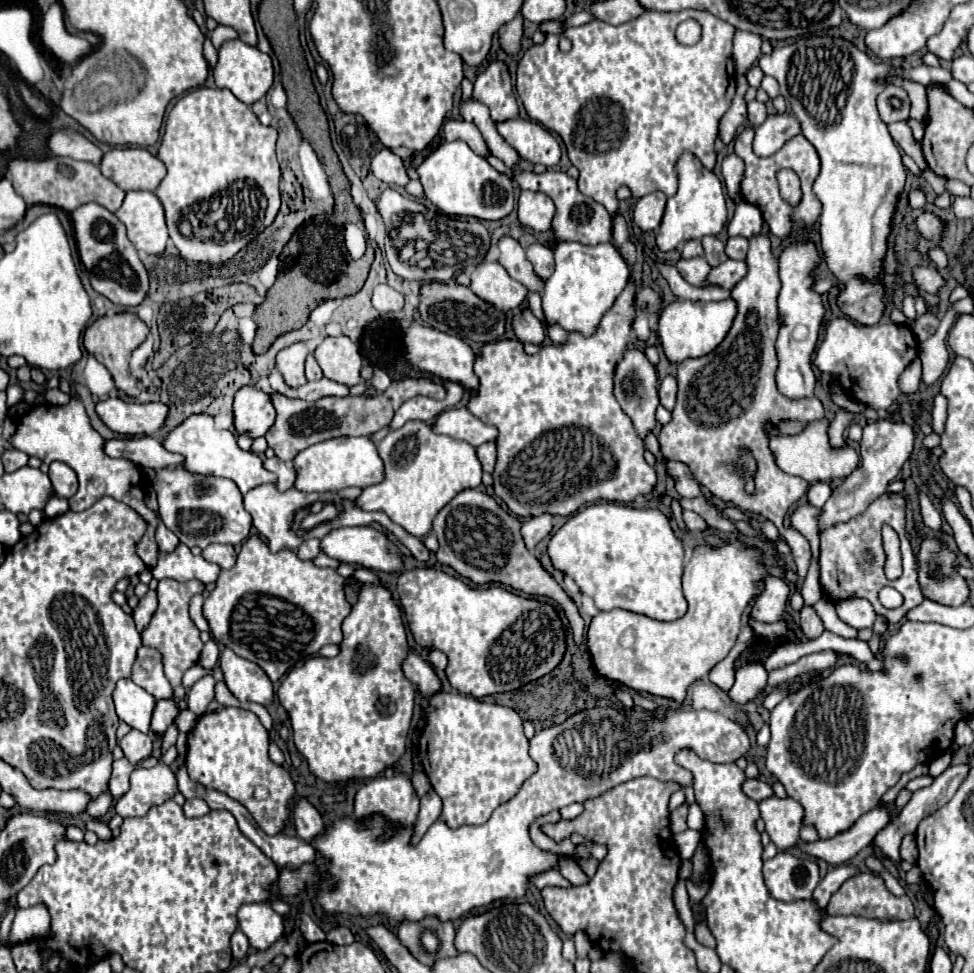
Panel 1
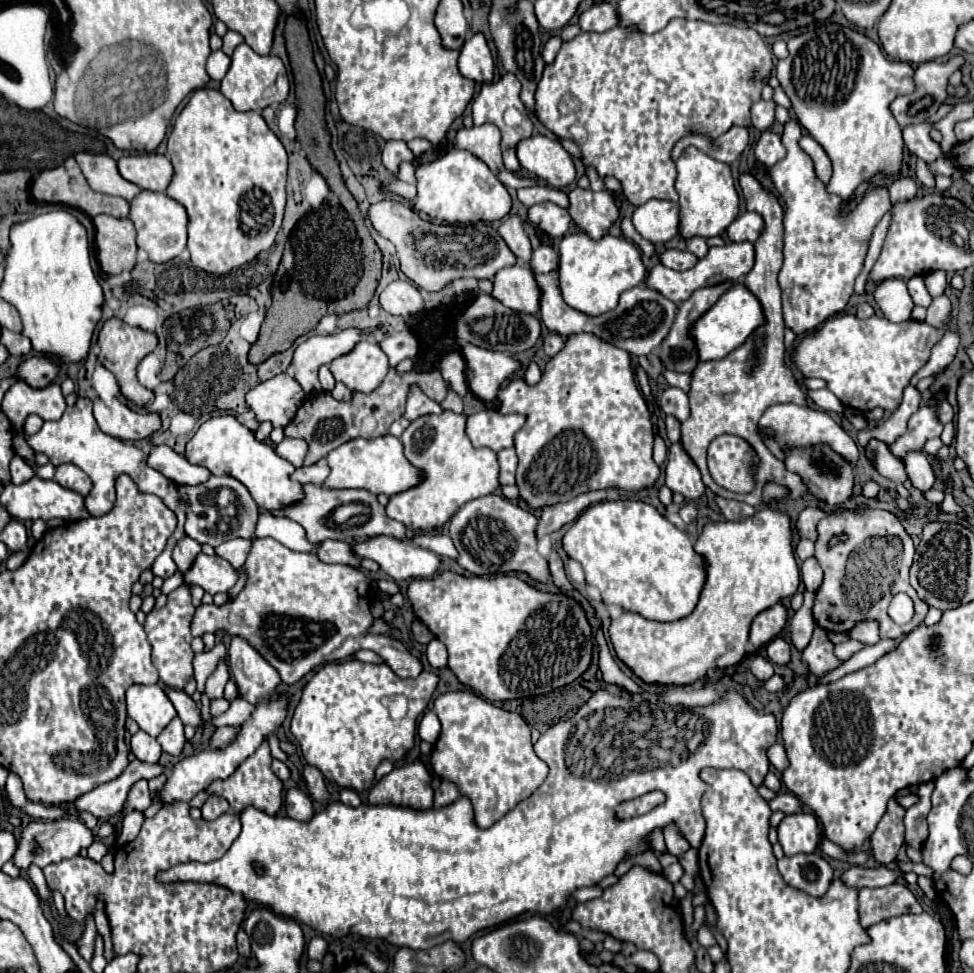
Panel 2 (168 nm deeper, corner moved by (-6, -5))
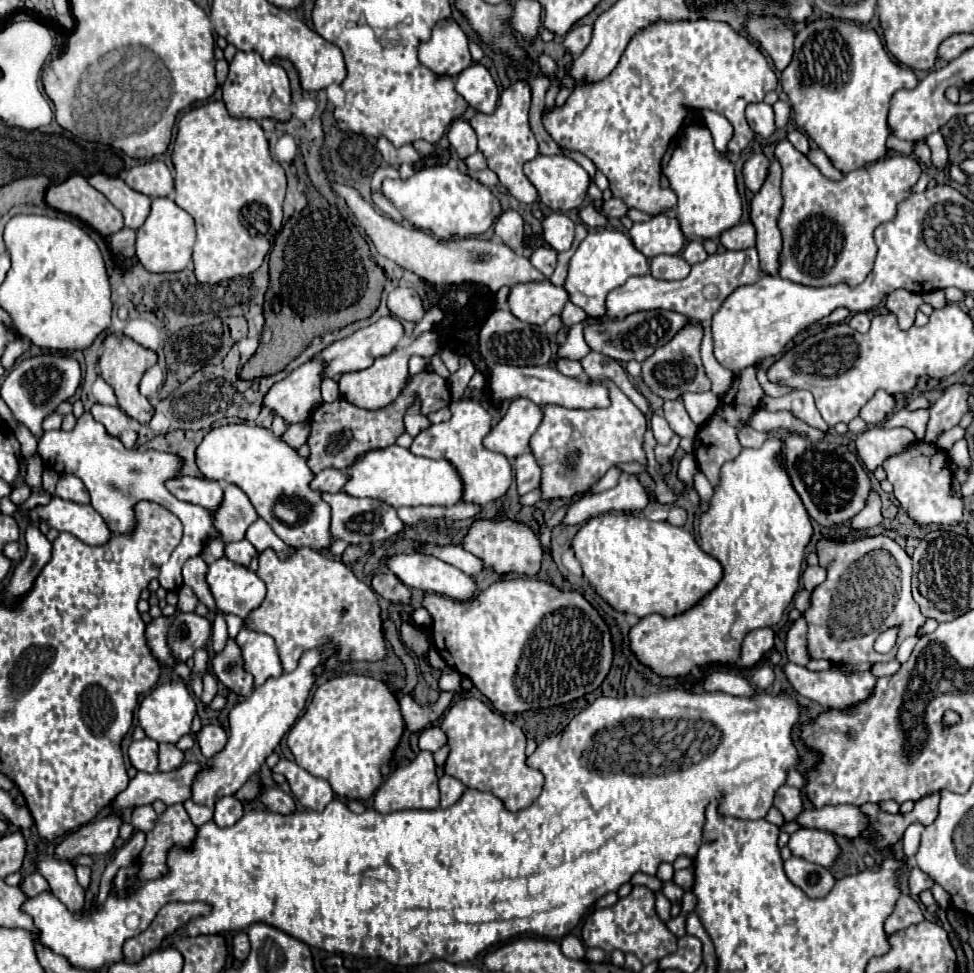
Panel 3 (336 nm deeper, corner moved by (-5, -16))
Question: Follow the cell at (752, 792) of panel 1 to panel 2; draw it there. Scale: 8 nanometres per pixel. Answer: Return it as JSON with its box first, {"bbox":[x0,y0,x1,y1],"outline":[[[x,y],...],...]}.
{"bbox":[768,793,804,815],"outline":[[[790,793],[776,795],[768,805],[770,805],[772,811],[784,811],[786,815],[790,815],[790,813],[802,813],[804,811],[804,803],[796,795],[790,795]]]}

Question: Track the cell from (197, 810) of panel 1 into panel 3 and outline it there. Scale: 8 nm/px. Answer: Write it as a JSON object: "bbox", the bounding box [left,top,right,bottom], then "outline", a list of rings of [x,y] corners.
{"bbox":[213,796,243,826],"outline":[[[225,796],[215,804],[213,822],[217,826],[233,826],[243,816],[243,804],[233,796]]]}

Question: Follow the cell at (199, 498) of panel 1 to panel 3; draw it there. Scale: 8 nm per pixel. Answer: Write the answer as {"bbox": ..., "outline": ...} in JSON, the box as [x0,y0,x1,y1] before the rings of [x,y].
{"bbox":[213,484,257,542],"outline":[[[227,484],[223,502],[213,512],[213,526],[221,542],[239,542],[245,538],[247,528],[257,520],[257,512],[245,492],[235,484]]]}

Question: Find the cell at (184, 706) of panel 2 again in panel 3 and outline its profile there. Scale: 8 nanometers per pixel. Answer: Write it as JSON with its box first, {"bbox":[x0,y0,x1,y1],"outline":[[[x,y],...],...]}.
{"bbox":[195,724,227,758],"outline":[[[205,724],[201,726],[201,730],[195,734],[195,740],[199,742],[201,746],[201,752],[205,758],[211,758],[213,754],[217,754],[225,742],[227,742],[227,734],[221,726],[217,724]]]}

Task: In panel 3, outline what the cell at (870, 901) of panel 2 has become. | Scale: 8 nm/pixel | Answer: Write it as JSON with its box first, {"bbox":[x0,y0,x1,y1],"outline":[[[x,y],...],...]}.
{"bbox":[883,894,923,934],"outline":[[[903,894],[897,900],[891,916],[887,916],[883,928],[885,928],[887,934],[895,934],[895,932],[899,932],[899,930],[903,930],[911,924],[919,924],[919,922],[923,922],[923,912],[921,912],[919,904],[911,896]]]}

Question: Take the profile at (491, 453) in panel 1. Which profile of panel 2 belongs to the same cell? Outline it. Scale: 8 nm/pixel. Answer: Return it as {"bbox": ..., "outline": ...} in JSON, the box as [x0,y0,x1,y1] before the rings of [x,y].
{"bbox":[498,447,518,485],"outline":[[[512,447],[498,451],[498,461],[500,461],[500,483],[514,485],[516,483],[516,465],[518,465],[516,451]]]}

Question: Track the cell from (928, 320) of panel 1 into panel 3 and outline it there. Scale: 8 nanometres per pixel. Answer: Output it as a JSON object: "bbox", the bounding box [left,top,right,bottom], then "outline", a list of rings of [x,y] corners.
{"bbox":[923,290,947,310],"outline":[[[931,290],[931,292],[927,292],[927,294],[923,296],[923,300],[925,300],[927,304],[931,304],[935,310],[937,310],[937,308],[943,308],[943,306],[947,304],[947,300],[945,300],[945,296],[943,296],[941,290]]]}

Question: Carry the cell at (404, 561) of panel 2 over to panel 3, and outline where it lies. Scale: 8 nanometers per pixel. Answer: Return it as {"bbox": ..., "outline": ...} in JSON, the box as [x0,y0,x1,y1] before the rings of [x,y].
{"bbox":[385,552,475,600],"outline":[[[419,552],[413,554],[393,554],[385,560],[385,566],[409,588],[417,588],[423,592],[435,592],[435,594],[443,594],[449,596],[453,600],[469,600],[475,594],[475,582],[463,574],[459,568],[435,558],[435,556],[423,556]]]}

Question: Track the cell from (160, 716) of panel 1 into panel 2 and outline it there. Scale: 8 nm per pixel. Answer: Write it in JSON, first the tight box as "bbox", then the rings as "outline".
{"bbox":[158,717,186,755],"outline":[[[178,717],[172,719],[172,723],[158,735],[158,743],[170,755],[180,755],[182,753],[186,737],[184,737],[184,725]]]}

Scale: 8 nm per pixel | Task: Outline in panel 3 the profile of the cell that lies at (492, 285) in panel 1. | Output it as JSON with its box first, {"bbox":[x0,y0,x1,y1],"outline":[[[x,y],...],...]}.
{"bbox":[509,280,569,326],"outline":[[[549,280],[515,284],[509,290],[509,310],[515,318],[543,326],[553,314],[561,314],[563,304],[569,300],[561,286],[553,286]]]}

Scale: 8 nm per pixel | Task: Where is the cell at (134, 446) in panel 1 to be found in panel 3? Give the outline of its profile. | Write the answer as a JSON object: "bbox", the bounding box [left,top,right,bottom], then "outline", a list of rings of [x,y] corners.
{"bbox":[165,476,223,510],"outline":[[[175,476],[165,482],[169,492],[177,496],[179,500],[203,506],[207,510],[217,510],[217,504],[221,504],[223,490],[219,482],[209,478],[191,478],[191,476]]]}

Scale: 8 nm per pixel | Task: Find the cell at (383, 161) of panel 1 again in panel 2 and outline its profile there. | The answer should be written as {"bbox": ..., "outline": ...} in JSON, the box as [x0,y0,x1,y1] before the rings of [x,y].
{"bbox":[382,141,414,175],"outline":[[[388,141],[386,147],[382,149],[382,163],[392,175],[398,173],[400,161],[412,161],[412,159],[414,155],[404,141]]]}

